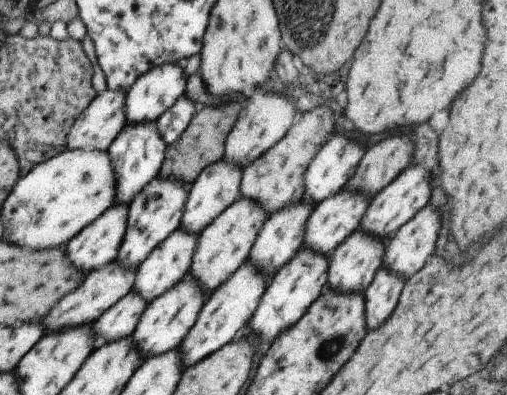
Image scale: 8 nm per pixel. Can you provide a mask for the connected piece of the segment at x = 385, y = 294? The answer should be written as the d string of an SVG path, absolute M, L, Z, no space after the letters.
M380 268L370 285L363 291L364 320L368 328L378 326L394 310L404 278Z

